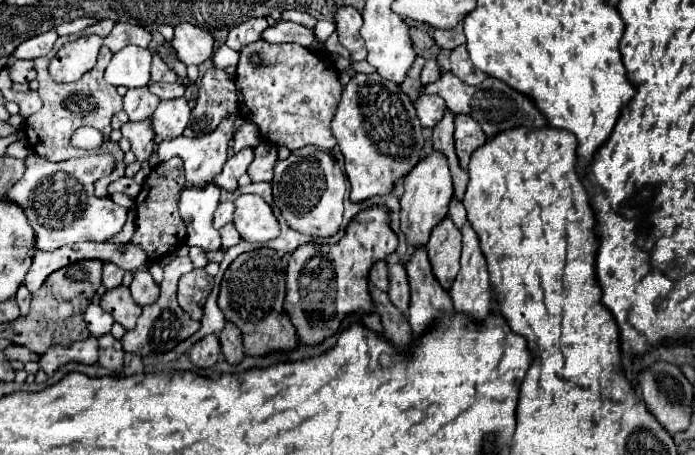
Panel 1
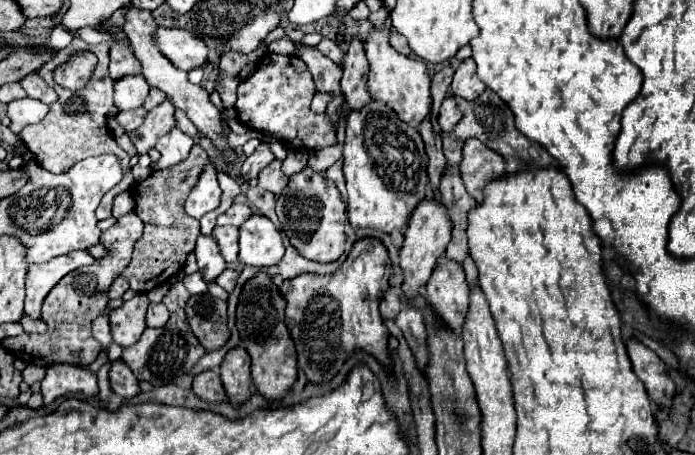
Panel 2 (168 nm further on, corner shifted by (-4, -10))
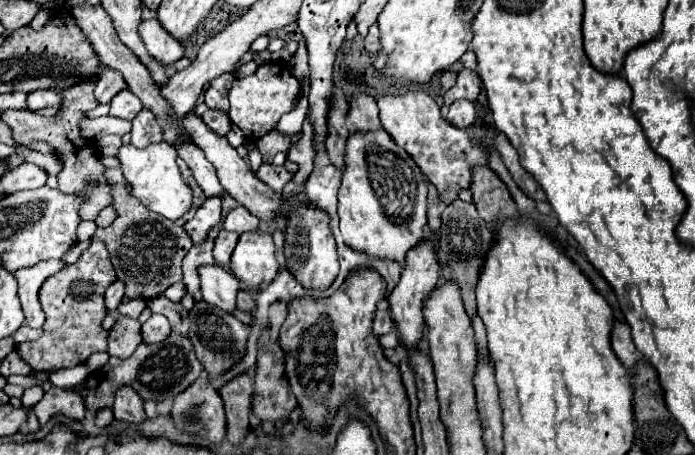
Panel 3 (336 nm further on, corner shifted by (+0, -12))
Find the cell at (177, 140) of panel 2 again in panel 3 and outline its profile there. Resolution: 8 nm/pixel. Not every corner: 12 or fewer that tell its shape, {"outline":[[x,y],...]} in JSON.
{"outline":[[123,144],[127,190],[169,220],[191,210],[171,144]]}

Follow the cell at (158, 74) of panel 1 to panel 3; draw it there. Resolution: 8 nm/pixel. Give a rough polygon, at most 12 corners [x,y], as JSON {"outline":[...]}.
{"outline":[[143,108],[133,120],[131,144],[147,148],[161,142],[155,116]]}

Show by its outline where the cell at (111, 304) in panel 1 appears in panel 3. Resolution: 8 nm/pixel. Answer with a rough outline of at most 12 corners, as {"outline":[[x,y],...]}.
{"outline":[[139,320],[109,330],[109,356],[129,358],[141,344]]}

